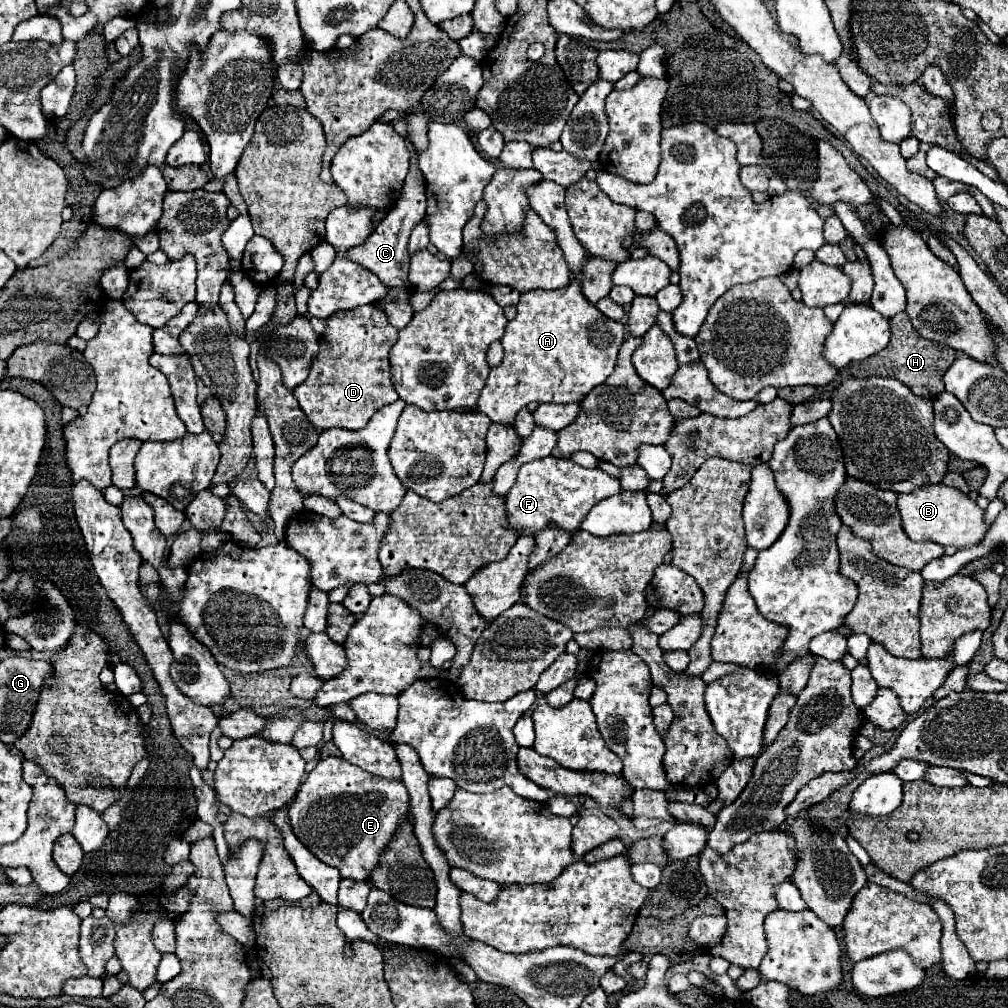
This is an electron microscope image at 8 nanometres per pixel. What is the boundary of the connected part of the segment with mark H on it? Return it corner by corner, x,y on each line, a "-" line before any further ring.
905,312
889,318
889,326
891,326
891,334
893,334
889,346
885,350
881,350
881,354
873,354
873,358
867,358
865,362
849,364
849,372
855,378
867,378
867,376
895,378
895,380
903,382
905,386
909,386
913,394
917,394
921,398
929,398
929,400
935,398
937,394
941,394
945,390
943,388
943,374
957,358
955,350
949,346
937,344
933,340
921,338
917,334
917,330
911,326

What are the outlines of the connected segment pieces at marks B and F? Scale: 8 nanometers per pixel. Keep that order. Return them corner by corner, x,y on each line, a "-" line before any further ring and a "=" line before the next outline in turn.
929,484
919,486
919,490
909,494
897,494
897,508
901,514
901,524
905,534
911,540
929,540
941,546
963,548
969,544
977,544
987,528
983,524
983,510
963,492
945,484
=
541,458
519,468
519,476
513,488
505,494
505,510
509,526
521,530
521,536
533,536
547,526
557,526
565,532
581,530
581,522
587,512
603,498
613,496
621,490
619,478
609,476
601,468
581,468
567,458

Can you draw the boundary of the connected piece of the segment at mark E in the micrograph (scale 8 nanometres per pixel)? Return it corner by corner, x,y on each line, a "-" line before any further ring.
329,756
319,760
317,766
307,774
307,780
301,784
295,800
289,804
289,820
295,830
295,836
325,864
337,868
343,878
351,880
369,880
371,872
379,866
379,856
393,840
403,820
411,820
409,794
405,784
395,778
377,778
361,770
359,766
349,764
345,758

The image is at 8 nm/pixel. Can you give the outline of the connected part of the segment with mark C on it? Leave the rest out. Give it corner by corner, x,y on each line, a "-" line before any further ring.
413,150
413,156
411,156
411,168
409,168
409,174
405,178
405,184
403,184
403,192
397,200
397,204
393,206
393,210
387,212
387,216
379,222
379,226
373,230
373,234
367,238
365,244
349,250
349,260
351,262
357,262
361,264
363,268
371,270
373,274
379,276
379,280
391,288
389,296
379,300
377,306
381,310
385,310
389,322
395,326
395,328
405,328
409,324
409,320
413,318
413,310
409,306
409,298
413,296
415,288
409,284
409,278
407,278
407,272
409,272
409,254
407,254
407,240
409,240
409,234
411,230
417,226
417,222
423,220
425,216
425,180
423,180
423,174
421,174
421,168
417,166
417,158
419,158
419,152

